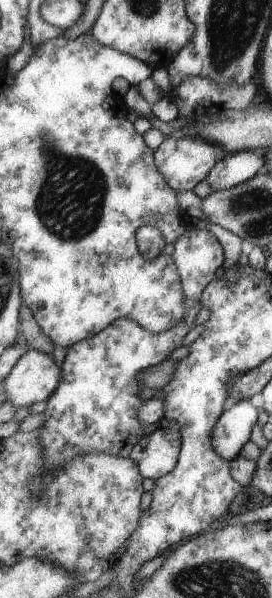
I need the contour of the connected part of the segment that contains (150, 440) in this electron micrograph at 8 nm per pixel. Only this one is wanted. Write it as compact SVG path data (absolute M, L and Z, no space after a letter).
M162 418L153 424L145 427L145 435L131 449L130 457L137 462L138 469L141 469L144 479L156 481L173 471L176 467L178 456L181 451L181 428L176 426L174 420Z

